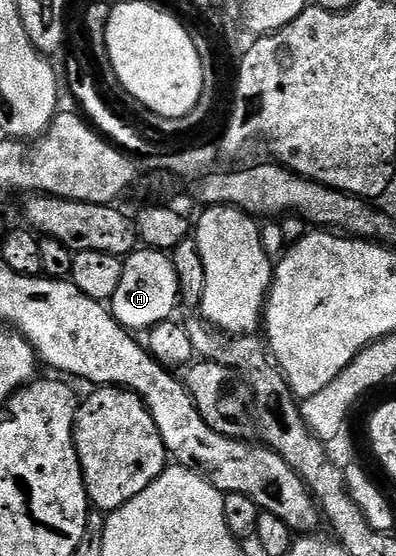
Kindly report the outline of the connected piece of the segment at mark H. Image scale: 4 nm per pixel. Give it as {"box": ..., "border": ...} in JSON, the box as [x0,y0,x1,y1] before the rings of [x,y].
{"box":[110,247,180,335],"border":[[[137,247],[123,258],[122,279],[114,291],[110,308],[112,318],[124,329],[140,335],[158,323],[173,320],[180,302],[177,272],[171,256],[162,249]]]}

